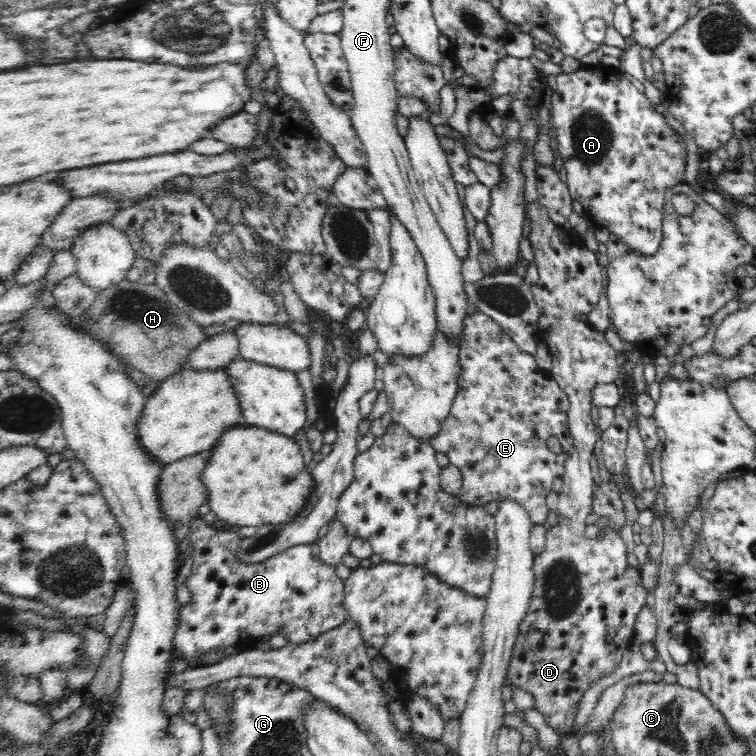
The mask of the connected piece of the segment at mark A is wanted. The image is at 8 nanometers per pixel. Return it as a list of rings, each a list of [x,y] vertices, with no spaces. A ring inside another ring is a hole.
[[[599,62],[590,67],[582,66],[576,72],[558,74],[556,78],[557,89],[553,91],[553,95],[551,96],[552,116],[557,132],[557,139],[560,142],[560,154],[567,170],[567,185],[571,197],[581,202],[586,216],[594,219],[598,227],[608,228],[610,233],[614,233],[622,243],[625,243],[625,246],[633,255],[643,258],[654,256],[658,252],[663,237],[662,210],[664,210],[664,192],[668,188],[672,188],[672,186],[683,182],[686,170],[686,158],[688,158],[685,142],[680,139],[680,135],[672,127],[667,125],[666,121],[664,121],[664,115],[656,111],[654,103],[646,97],[645,93],[636,89],[634,83],[626,78],[624,72],[619,67],[606,66]]]

